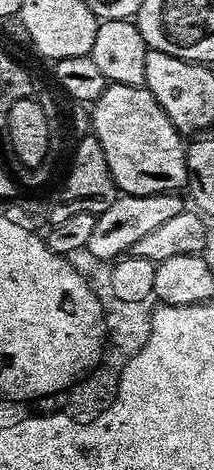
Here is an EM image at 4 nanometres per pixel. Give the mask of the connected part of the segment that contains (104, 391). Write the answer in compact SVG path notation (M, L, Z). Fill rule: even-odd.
M86 248L69 253L67 258L71 262L71 266L75 266L75 270L79 270L79 274L95 290L95 298L99 298L105 313L105 323L109 335L107 344L111 352L113 348L114 361L106 359L103 366L94 368L84 379L68 389L68 415L72 416L74 420L84 422L94 420L98 411L110 403L111 394L116 393L117 390L119 366L128 362L135 354L139 354L139 350L143 350L151 330L151 312L145 306L126 306L123 302L119 302L119 298L115 298L115 290L111 290L110 265L106 261L95 258L95 254L91 254Z

